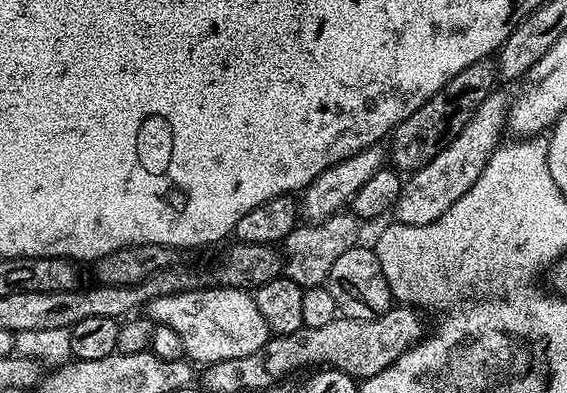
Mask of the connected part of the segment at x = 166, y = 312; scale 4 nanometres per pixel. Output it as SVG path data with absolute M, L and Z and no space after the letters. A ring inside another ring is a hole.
M230 286L159 296L154 302L148 303L147 314L156 325L166 326L171 328L171 332L176 332L184 357L197 364L222 362L235 356L251 356L255 348L263 348L265 341L271 337L269 325L263 316L259 316L253 294Z

